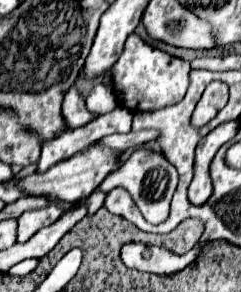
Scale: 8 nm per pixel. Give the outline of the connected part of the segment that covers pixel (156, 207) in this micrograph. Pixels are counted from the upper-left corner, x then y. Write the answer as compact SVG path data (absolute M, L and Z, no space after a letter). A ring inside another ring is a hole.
M135 148L123 152L122 157L120 157L120 163L126 163L122 165L122 169L120 169L118 173L112 173L112 177L108 177L108 179L98 187L98 191L112 191L112 189L116 189L116 187L126 189L126 191L132 195L132 199L134 199L136 207L140 209L142 217L144 217L148 223L158 225L158 223L162 223L162 221L168 219L170 201L172 201L172 195L174 195L176 185L178 185L178 171L174 169L174 165L172 165L168 159L164 159L164 157L160 157L160 155L154 155L154 153L142 151L142 149L140 149L140 151L134 150Z

